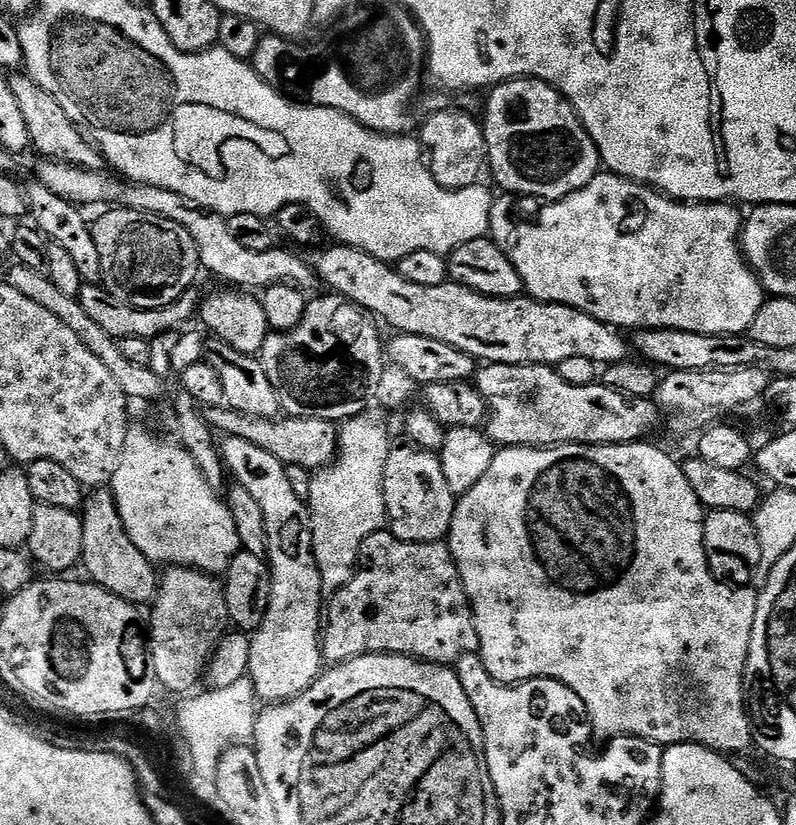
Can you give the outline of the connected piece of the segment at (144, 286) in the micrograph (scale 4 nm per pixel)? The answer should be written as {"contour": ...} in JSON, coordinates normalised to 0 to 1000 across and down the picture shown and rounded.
{"contour":[[[144,250],[127,257],[131,258],[116,272],[116,287],[118,298],[123,298],[128,348],[138,356],[143,356],[143,361],[149,361],[170,373],[193,376],[204,371],[214,371],[245,345],[241,343],[245,342],[246,333],[253,333],[254,330],[251,309],[244,298],[244,288],[239,288],[239,284],[234,284],[234,279],[224,274],[224,269],[214,269],[187,257]]]}

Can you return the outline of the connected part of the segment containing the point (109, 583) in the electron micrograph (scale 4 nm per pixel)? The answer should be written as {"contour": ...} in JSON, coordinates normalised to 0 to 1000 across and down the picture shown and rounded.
{"contour":[[[134,590],[112,595],[104,607],[103,662],[103,688],[116,697],[112,698],[114,707],[172,735],[181,735],[181,731],[185,733],[195,724],[198,712],[197,690],[183,676],[183,672],[178,672],[178,667],[173,667],[168,657],[163,657],[148,623],[146,606]]]}

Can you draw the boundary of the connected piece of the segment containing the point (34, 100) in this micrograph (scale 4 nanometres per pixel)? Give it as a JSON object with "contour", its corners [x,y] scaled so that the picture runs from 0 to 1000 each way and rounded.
{"contour":[[[20,91],[11,96],[10,103],[18,114],[18,120],[23,122],[23,128],[28,132],[28,143],[33,143],[33,158],[40,168],[39,178],[46,179],[52,184],[49,188],[62,194],[82,194],[84,199],[95,199],[99,204],[129,205],[133,195],[127,189],[126,181],[97,155],[93,147],[83,138],[83,133],[73,128],[68,118],[58,114],[58,109],[53,109],[35,91]]]}

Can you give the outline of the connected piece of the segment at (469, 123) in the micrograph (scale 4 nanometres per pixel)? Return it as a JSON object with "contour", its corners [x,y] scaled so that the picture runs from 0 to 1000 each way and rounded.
{"contour":[[[550,136],[543,139],[525,162],[543,215],[560,229],[583,229],[602,219],[611,196],[612,179],[604,149],[580,136]]]}

